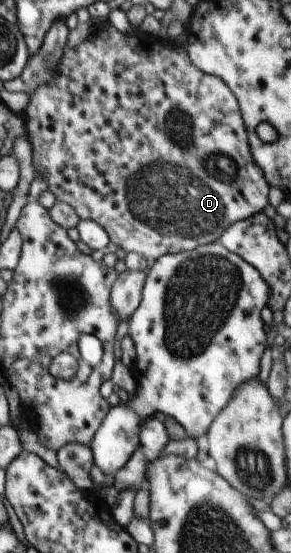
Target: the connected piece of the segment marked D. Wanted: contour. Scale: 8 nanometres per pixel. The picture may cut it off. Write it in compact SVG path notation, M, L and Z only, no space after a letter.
M102 25L92 28L91 35L74 48L63 49L63 57L49 83L41 85L29 96L29 105L23 114L27 135L32 145L33 167L36 173L43 175L47 189L56 197L56 201L68 203L81 220L93 220L99 223L110 241L127 253L139 253L149 262L154 262L163 255L191 251L196 247L219 241L221 234L229 225L263 212L269 204L269 183L263 171L255 165L244 119L233 92L219 79L205 75L195 67L188 53L177 51L175 43L152 36L144 32L136 35L125 35L112 26Z

